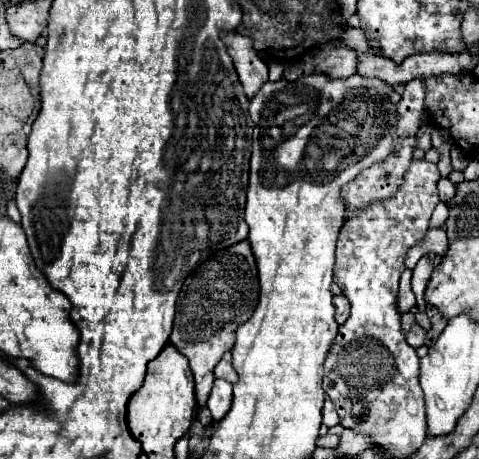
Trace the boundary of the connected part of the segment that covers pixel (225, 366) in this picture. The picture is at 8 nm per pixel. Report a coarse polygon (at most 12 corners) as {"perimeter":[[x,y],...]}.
{"perimeter":[[231,351],[214,368],[216,378],[236,382],[238,374],[232,368]]}

